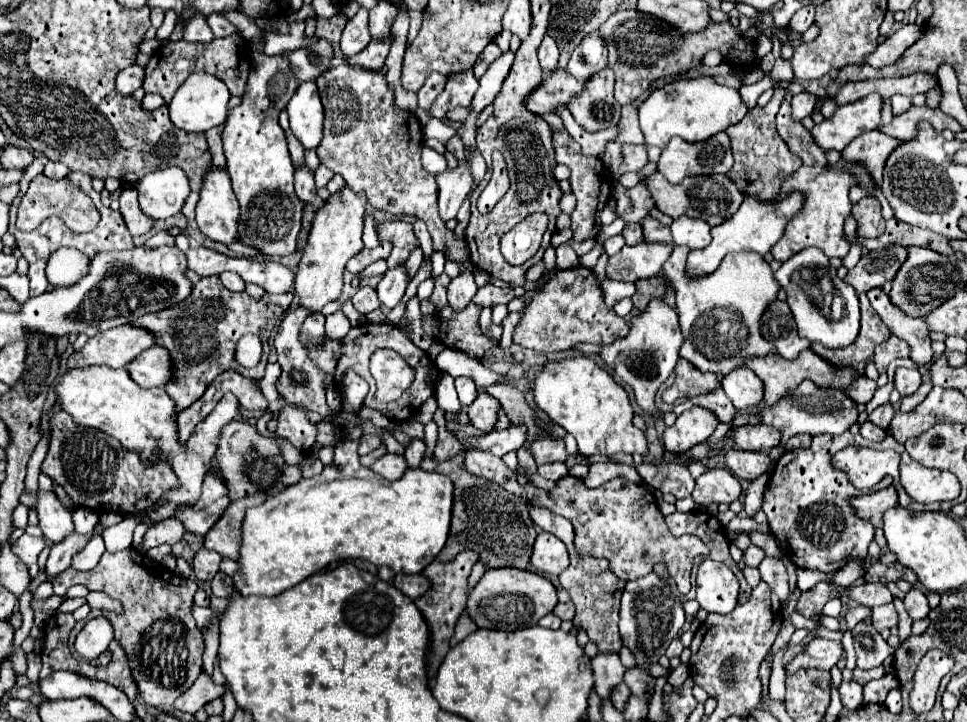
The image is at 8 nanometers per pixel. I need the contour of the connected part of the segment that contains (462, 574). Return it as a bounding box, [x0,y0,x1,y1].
[415,552,479,680]

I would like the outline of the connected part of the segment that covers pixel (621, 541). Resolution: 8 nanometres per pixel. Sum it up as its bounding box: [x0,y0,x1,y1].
[529,476,709,594]

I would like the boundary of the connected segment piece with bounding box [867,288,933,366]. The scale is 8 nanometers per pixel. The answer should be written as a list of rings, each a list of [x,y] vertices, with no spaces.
[[[871,288],[871,292],[867,292],[867,298],[869,298],[873,310],[889,326],[891,334],[909,342],[911,360],[915,360],[921,366],[929,364],[933,360],[933,350],[931,350],[931,338],[927,332],[927,324],[923,324],[923,318],[905,316],[901,310],[897,310],[891,304],[891,300],[883,292],[883,288]]]

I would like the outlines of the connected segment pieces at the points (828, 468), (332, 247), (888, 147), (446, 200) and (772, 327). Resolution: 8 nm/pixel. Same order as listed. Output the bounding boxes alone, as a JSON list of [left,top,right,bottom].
[[763,432,905,572],[295,184,367,314],[841,130,903,184],[435,164,473,222],[763,300,811,360]]

